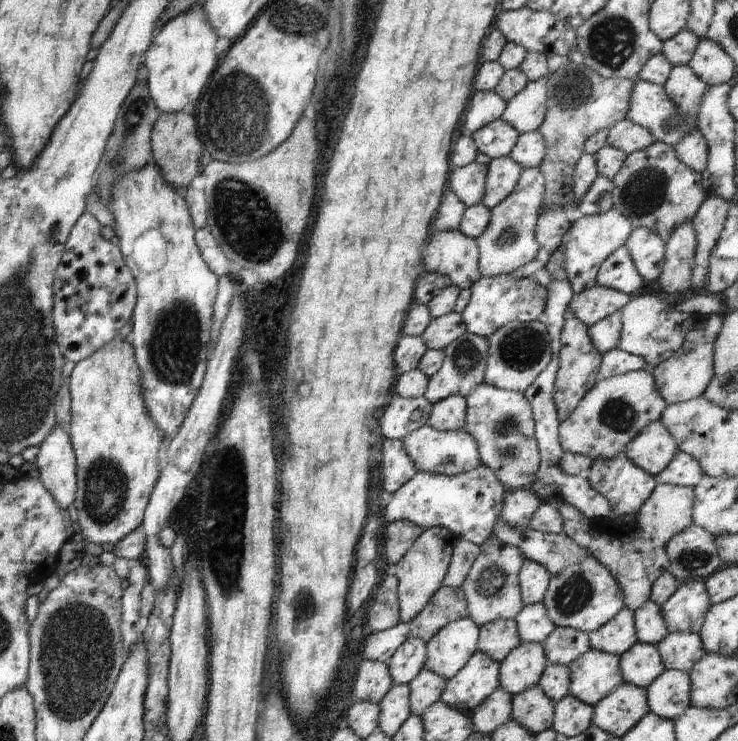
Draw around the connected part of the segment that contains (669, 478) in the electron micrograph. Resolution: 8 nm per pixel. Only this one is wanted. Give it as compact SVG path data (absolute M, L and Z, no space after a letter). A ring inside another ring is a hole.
M678 450L670 464L658 476L655 476L655 479L662 484L693 488L701 481L703 476L704 472L698 461L688 453Z

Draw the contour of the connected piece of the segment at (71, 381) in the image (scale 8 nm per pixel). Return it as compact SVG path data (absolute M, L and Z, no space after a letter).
M116 336L90 358L78 361L67 380L71 400L67 431L76 457L77 489L73 504L78 511L79 533L88 544L114 544L142 524L146 506L160 476L158 452L164 436L152 422L144 404L140 368L129 338Z

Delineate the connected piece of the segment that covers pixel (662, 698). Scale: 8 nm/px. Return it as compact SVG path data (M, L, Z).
M665 669L646 692L650 712L666 720L675 721L691 706L690 676L678 669Z

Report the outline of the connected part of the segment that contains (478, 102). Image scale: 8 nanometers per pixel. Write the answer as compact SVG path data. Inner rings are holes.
M476 91L470 98L468 114L464 120L466 133L474 133L484 128L490 122L500 119L505 113L507 102L494 91Z

